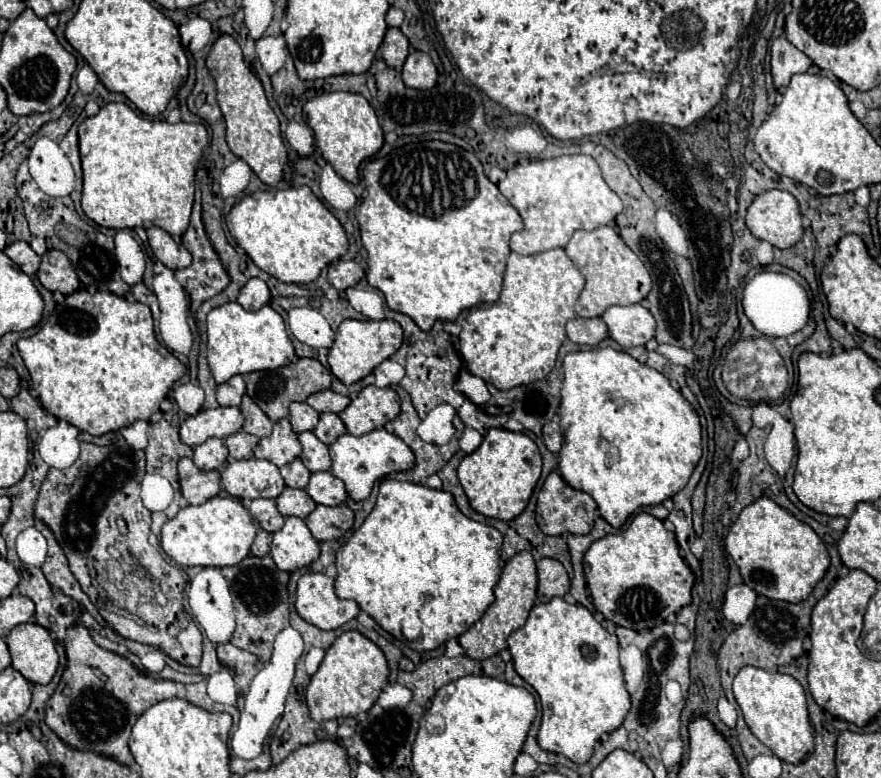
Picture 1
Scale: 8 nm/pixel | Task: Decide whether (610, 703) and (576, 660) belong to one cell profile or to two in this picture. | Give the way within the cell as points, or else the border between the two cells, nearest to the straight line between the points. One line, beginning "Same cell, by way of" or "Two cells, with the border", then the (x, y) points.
Same cell, by way of (594, 679)

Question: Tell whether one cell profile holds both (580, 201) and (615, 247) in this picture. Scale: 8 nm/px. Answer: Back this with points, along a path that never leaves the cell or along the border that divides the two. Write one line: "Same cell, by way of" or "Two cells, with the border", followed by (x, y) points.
Two cells, with the border (565, 251), (567, 243), (569, 243), (571, 237), (578, 230), (598, 229), (599, 227), (601, 227), (601, 225), (611, 225), (611, 223), (615, 221)

